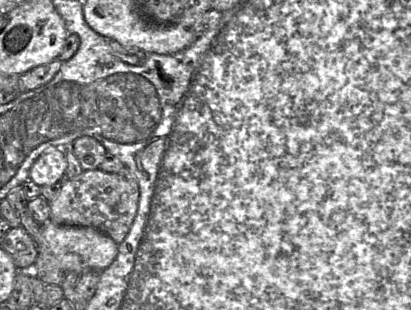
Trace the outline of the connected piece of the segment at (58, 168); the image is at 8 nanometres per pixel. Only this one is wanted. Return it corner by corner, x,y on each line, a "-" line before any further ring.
49,147
33,163
29,172
29,179
37,185
53,185
66,174
67,148

